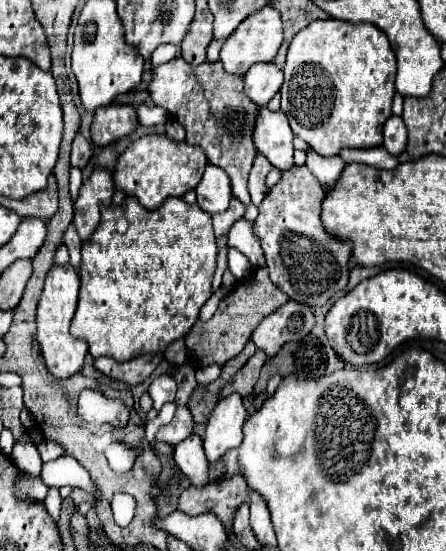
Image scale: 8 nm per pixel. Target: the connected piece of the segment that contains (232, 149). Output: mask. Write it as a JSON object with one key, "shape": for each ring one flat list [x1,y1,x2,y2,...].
{"shape":[[175,57,173,61,153,69,149,95,155,105,169,109,169,113,185,127,185,141,189,145,203,147,209,163,221,167,229,175,233,197,243,205,249,205,251,199,247,191,247,177,257,155,251,135,259,107,243,93,243,77,229,75,221,61,191,67,185,59]]}

